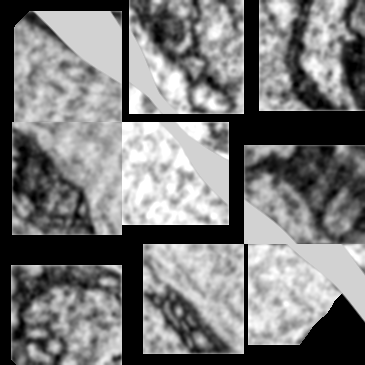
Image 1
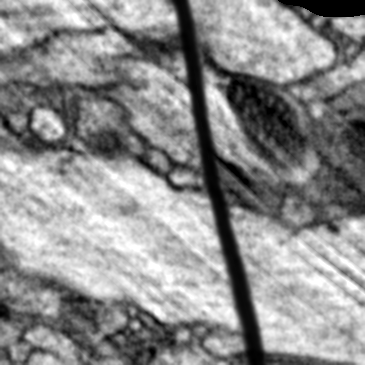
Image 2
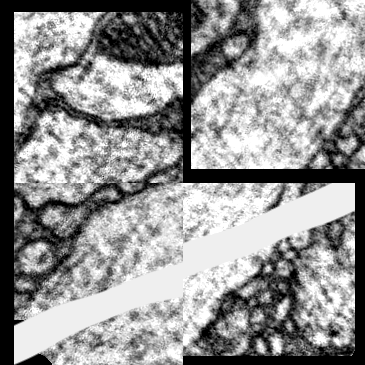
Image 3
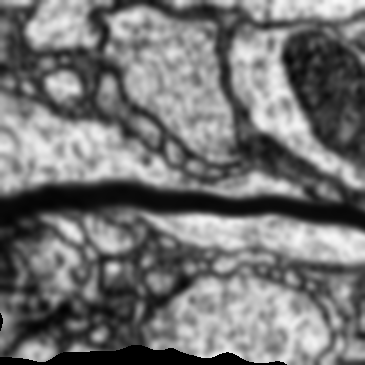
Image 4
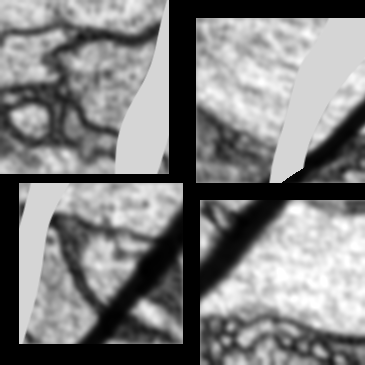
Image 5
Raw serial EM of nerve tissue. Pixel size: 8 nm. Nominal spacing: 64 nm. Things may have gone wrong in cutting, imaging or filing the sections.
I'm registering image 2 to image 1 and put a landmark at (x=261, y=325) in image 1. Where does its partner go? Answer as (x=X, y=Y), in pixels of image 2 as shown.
(x=335, y=325)

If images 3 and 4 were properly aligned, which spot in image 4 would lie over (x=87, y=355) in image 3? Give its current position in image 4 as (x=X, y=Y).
(x=17, y=166)

